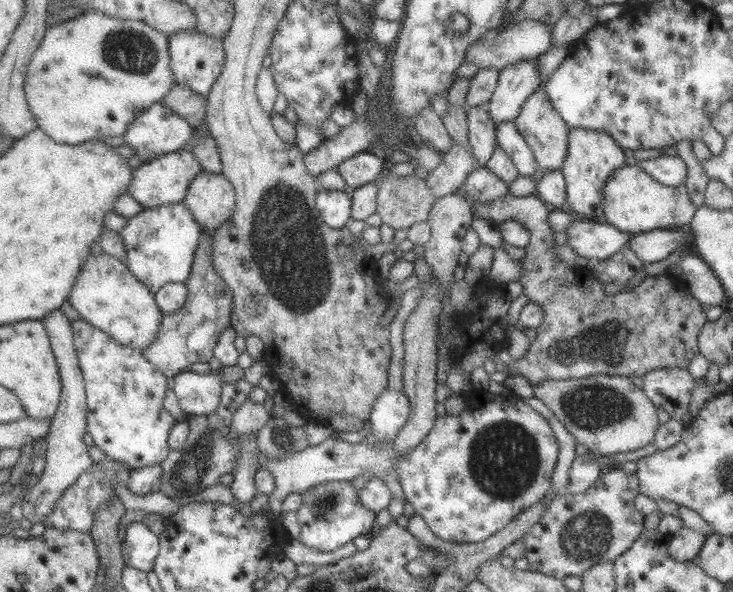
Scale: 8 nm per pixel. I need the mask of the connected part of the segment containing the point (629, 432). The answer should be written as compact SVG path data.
M600 374L564 381L548 380L536 388L532 388L530 396L534 396L544 403L558 418L558 421L564 424L566 430L575 437L578 444L583 445L588 451L592 451L598 456L627 453L648 446L655 440L656 431L660 426L656 406L636 384L633 384L631 378L626 376Z

